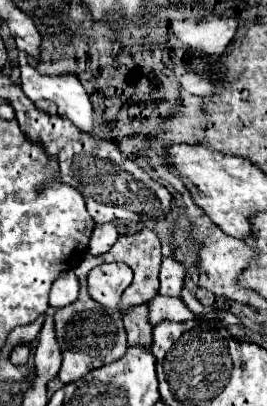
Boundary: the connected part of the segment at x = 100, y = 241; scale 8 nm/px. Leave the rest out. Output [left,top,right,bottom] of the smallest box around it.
[88,223,118,255]

